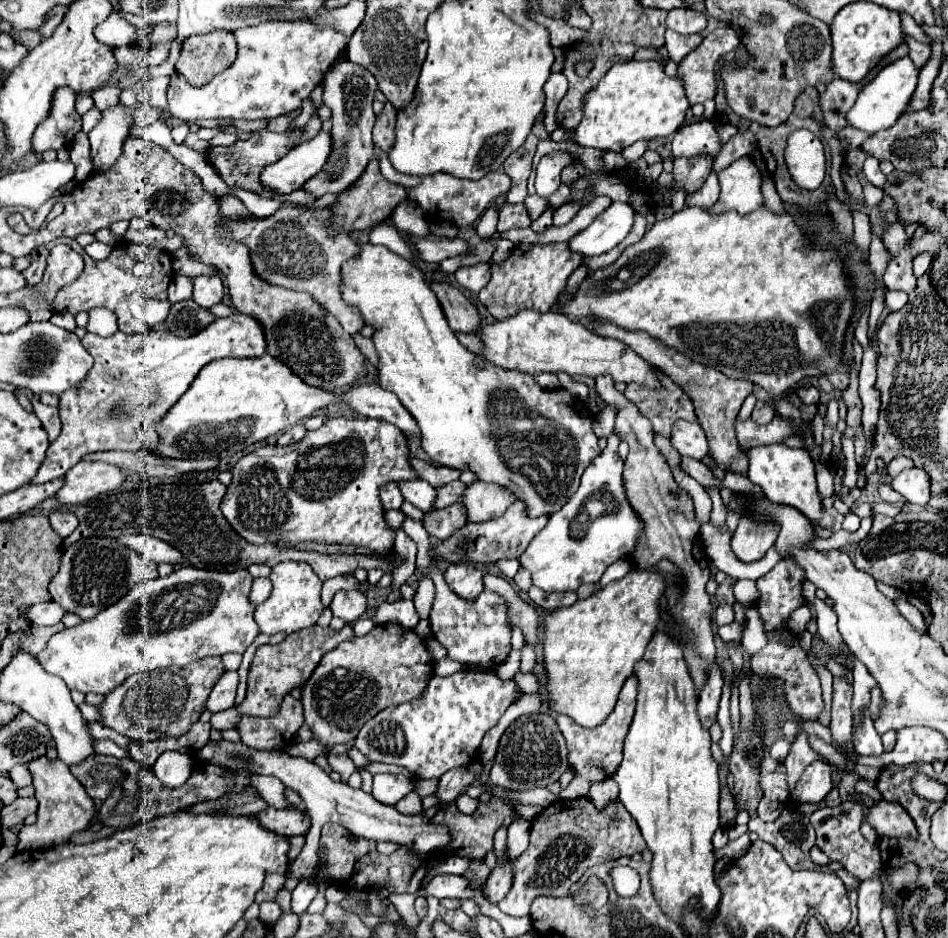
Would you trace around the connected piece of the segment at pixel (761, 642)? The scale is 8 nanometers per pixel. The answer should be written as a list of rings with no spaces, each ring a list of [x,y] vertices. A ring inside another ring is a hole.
[[[746,605],[746,617],[748,617],[748,627],[744,629],[742,645],[748,649],[750,655],[758,653],[766,645],[766,633],[762,627],[762,619],[756,613],[754,605]]]

